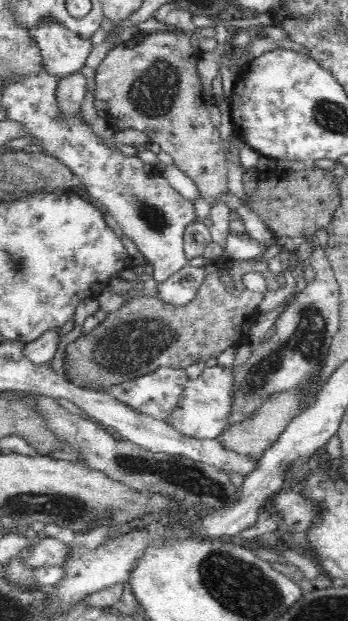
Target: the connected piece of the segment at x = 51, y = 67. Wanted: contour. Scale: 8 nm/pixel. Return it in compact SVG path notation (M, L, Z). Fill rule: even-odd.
M43 20L37 29L29 30L29 34L39 47L42 69L55 80L81 74L93 50L91 39L82 39L55 22Z

